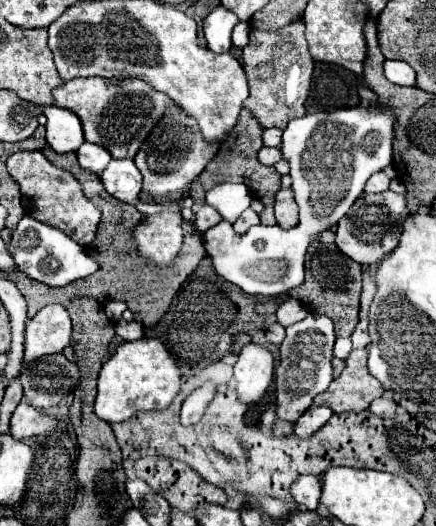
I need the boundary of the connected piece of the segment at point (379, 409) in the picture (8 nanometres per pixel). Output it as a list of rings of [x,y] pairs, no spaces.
[[[381,396],[381,398],[377,398],[375,402],[371,402],[369,410],[371,410],[373,414],[381,416],[381,418],[393,418],[393,416],[395,416],[395,410],[397,410],[397,404],[395,404],[395,400],[391,400],[391,398],[387,398],[387,396]]]

